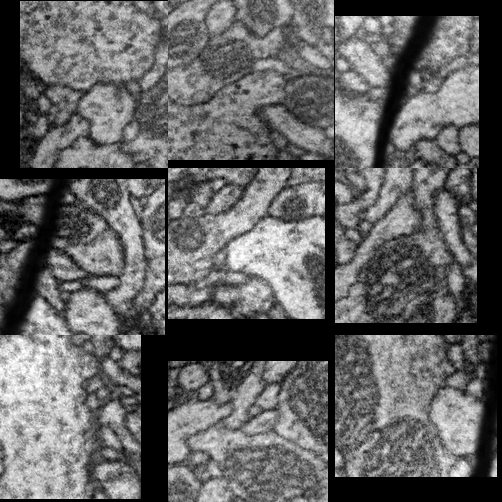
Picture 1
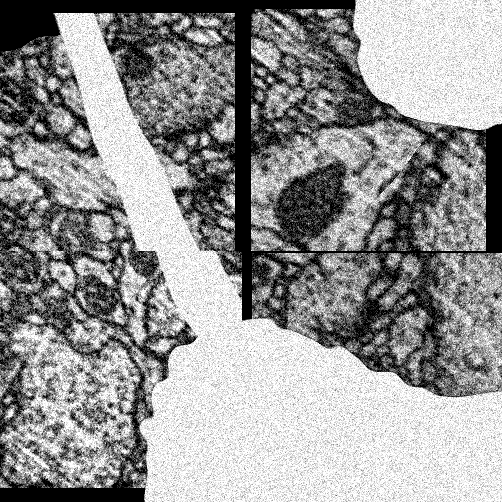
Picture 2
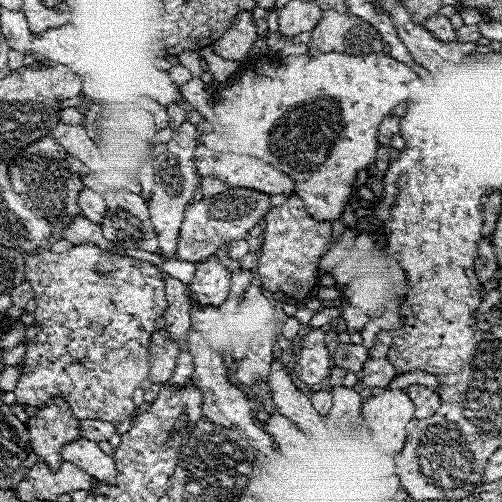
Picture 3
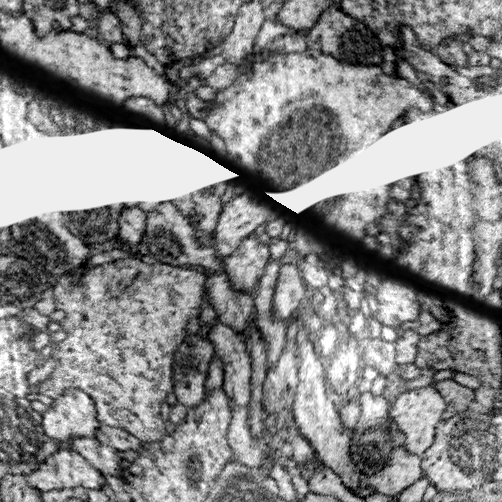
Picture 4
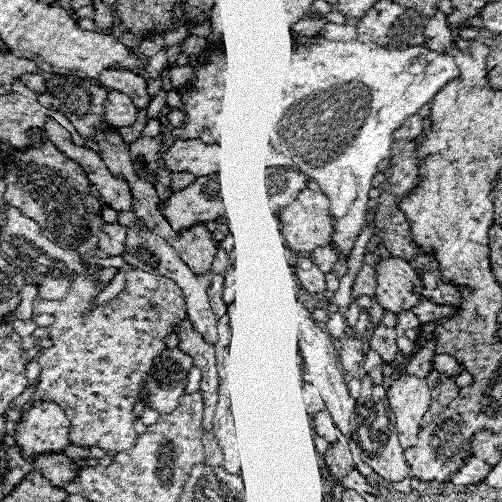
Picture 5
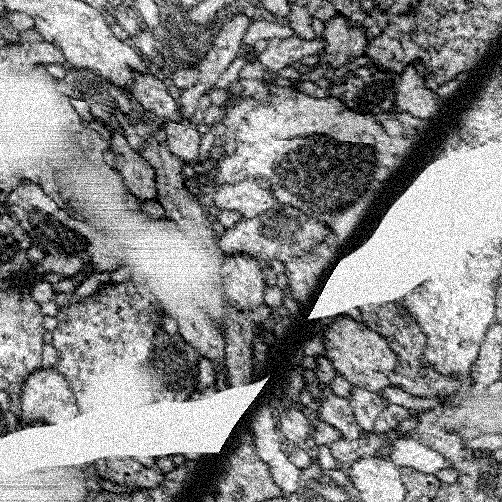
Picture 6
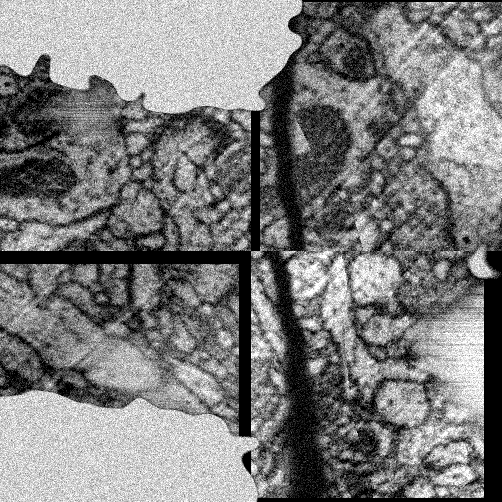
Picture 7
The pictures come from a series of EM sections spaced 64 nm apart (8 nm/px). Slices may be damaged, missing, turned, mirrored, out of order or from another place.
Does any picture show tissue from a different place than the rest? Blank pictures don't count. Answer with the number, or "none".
none

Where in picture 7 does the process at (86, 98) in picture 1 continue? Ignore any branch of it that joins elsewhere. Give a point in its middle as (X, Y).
(139, 213)

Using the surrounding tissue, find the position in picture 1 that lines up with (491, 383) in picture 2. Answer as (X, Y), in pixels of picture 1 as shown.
(390, 349)

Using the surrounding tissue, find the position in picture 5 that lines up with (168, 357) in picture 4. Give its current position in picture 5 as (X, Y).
(149, 367)

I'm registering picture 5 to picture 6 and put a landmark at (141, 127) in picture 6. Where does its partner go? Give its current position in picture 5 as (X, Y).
(82, 108)

